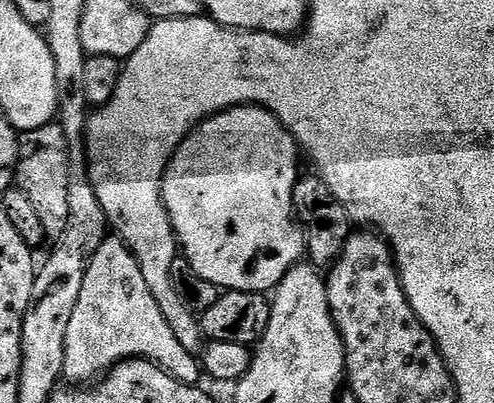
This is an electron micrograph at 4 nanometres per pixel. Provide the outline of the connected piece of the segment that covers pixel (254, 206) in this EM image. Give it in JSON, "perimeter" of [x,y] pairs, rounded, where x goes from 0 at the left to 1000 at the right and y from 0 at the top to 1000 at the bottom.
{"perimeter":[[[514,263],[460,268],[453,278],[441,278],[439,285],[411,300],[364,357],[346,400],[338,404],[338,424],[330,429],[330,499],[354,573],[360,613],[366,618],[368,643],[379,645],[383,660],[391,660],[395,677],[407,690],[415,690],[415,700],[431,700],[447,720],[462,725],[528,725],[540,730],[563,715],[569,690],[577,690],[583,670],[595,665],[599,655],[615,643],[621,620],[617,591],[613,588],[611,566],[605,563],[593,533],[597,521],[593,471],[597,469],[597,449],[609,434],[605,387],[609,397],[607,370],[601,365],[595,342],[569,313],[565,295],[549,278],[538,278],[536,270]]]}

